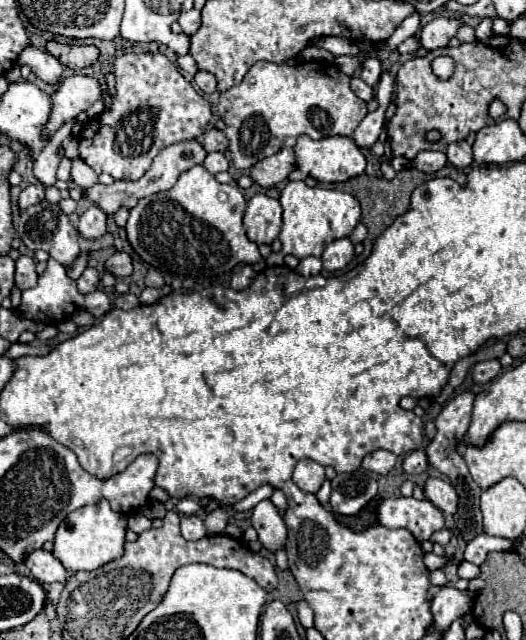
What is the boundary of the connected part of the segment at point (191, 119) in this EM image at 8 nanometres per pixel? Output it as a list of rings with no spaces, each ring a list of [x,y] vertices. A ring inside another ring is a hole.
[[[130,52],[114,60],[116,94],[112,106],[86,122],[80,134],[80,158],[96,172],[108,172],[114,180],[138,180],[154,156],[180,140],[198,138],[210,122],[210,104],[184,80],[178,68],[160,52]]]

